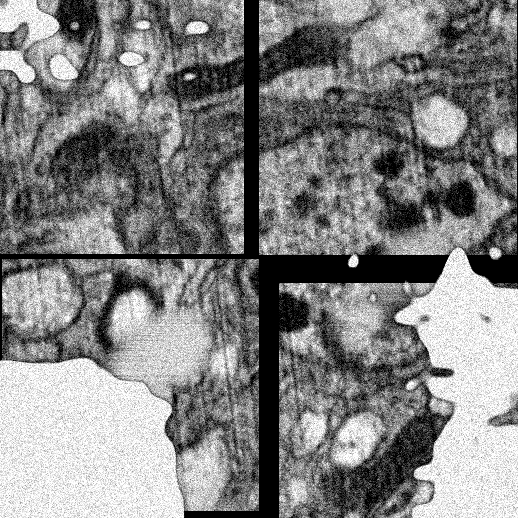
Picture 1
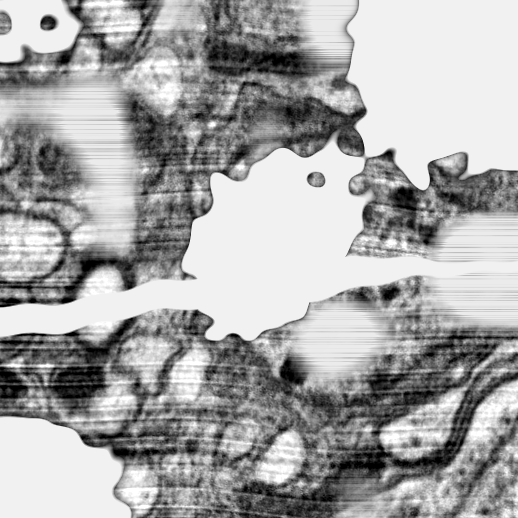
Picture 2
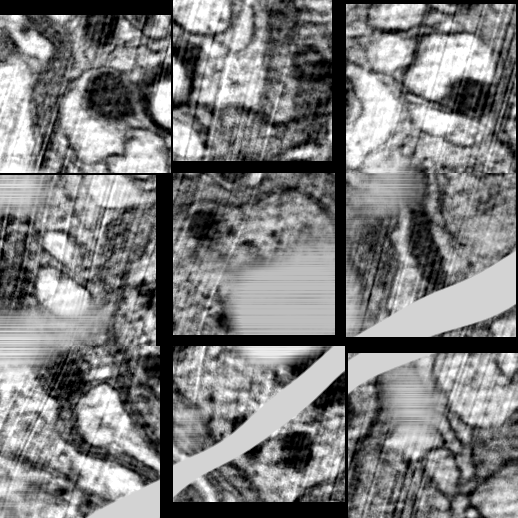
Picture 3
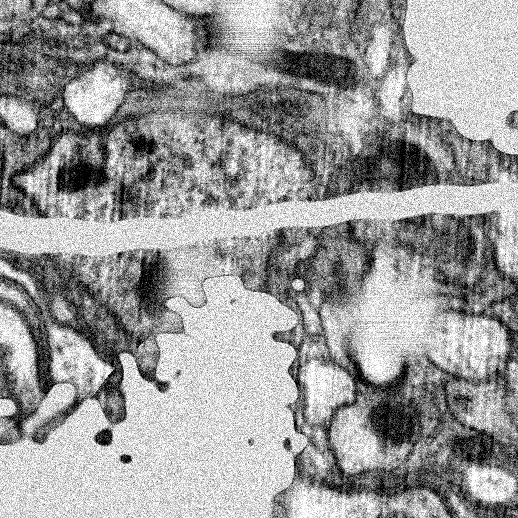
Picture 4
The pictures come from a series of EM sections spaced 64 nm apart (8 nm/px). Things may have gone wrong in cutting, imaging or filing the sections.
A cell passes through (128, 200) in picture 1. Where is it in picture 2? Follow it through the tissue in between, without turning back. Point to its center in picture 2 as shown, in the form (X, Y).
(138, 164)

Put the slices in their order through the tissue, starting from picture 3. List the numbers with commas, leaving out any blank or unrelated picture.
3, 2, 4, 1

